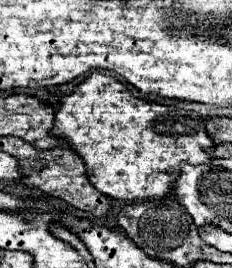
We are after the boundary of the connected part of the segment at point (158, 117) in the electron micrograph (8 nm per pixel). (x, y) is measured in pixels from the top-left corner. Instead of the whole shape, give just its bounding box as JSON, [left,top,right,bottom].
[51,72,213,202]

